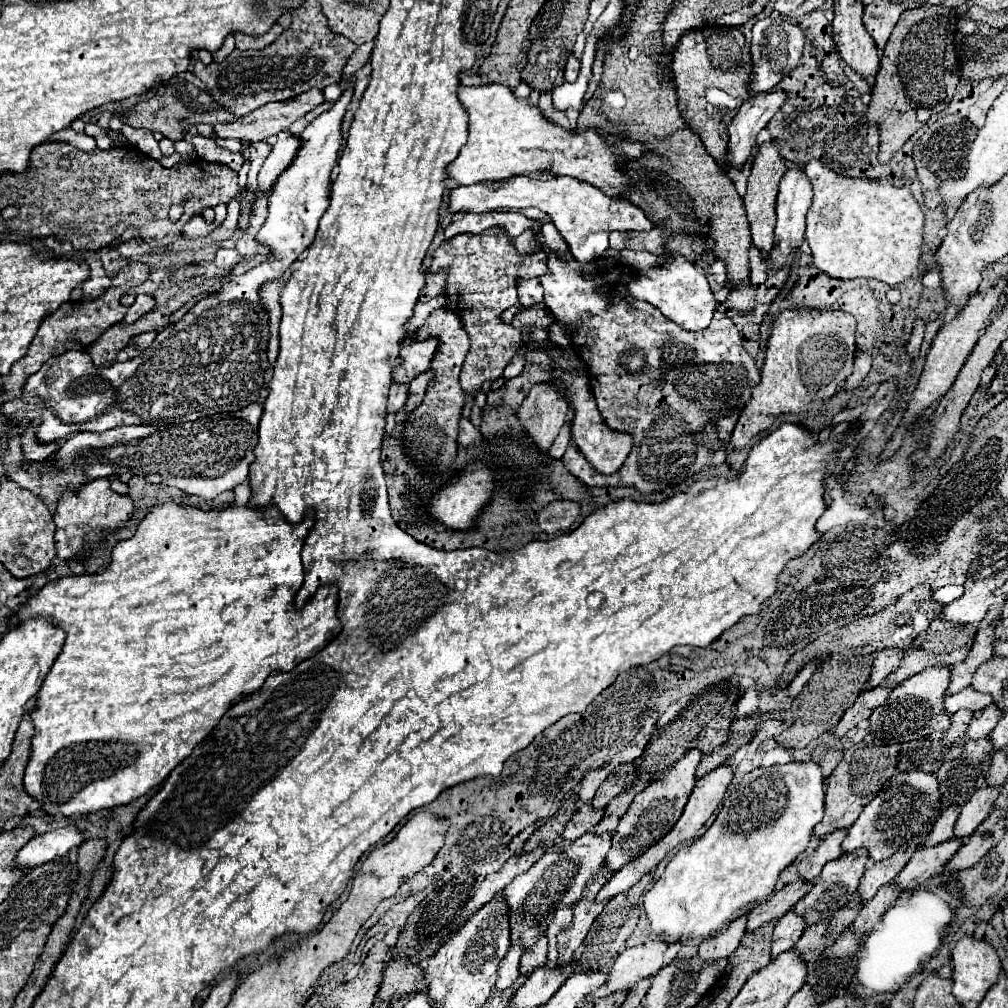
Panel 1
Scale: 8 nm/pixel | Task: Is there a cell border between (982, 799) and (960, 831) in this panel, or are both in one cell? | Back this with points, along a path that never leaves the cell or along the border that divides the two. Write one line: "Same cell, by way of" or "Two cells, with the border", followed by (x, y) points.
Same cell, by way of (971, 815)

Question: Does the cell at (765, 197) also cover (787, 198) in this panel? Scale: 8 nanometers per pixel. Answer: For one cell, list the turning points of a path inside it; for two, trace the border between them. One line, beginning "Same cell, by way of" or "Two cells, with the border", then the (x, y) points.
Two cells, with the border (763, 257), (769, 256), (775, 243), (776, 199), (779, 182), (787, 168)

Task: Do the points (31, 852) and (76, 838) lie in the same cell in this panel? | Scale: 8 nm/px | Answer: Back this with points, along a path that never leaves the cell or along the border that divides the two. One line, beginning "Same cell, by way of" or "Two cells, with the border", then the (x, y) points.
Same cell, by way of (54, 848)

